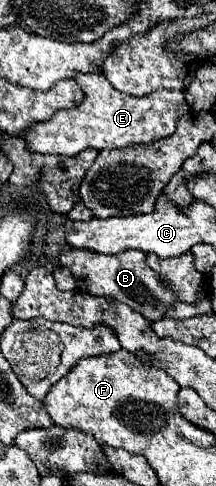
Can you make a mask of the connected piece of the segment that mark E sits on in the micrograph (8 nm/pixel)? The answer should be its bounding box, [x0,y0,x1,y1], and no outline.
[22,73,190,155]

